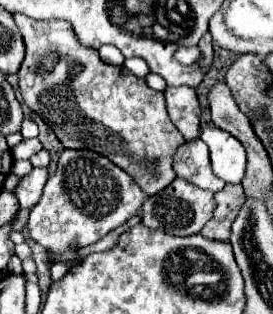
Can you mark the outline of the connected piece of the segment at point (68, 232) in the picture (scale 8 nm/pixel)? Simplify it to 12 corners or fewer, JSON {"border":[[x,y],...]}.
{"border":[[65,150],[29,214],[49,254],[99,242],[147,194],[91,150]]}

